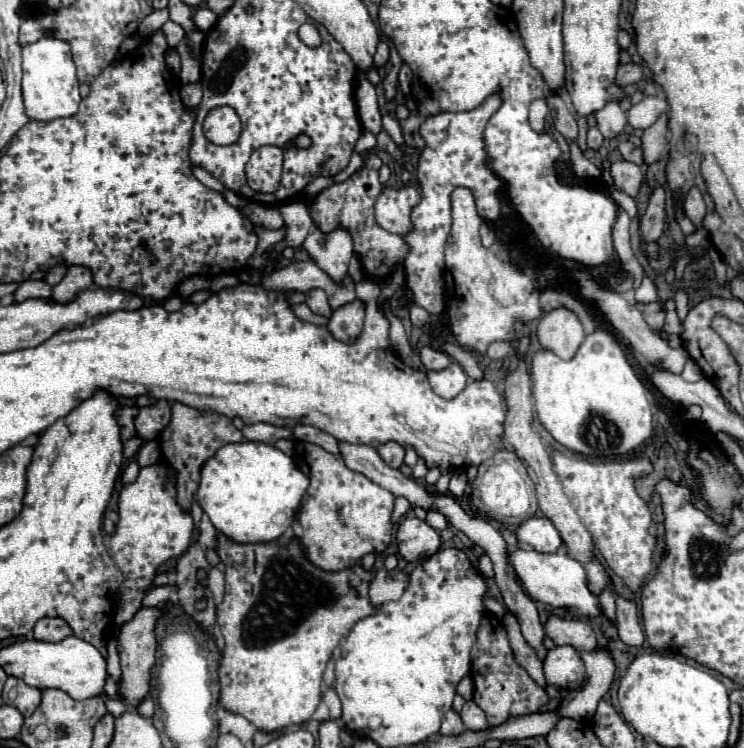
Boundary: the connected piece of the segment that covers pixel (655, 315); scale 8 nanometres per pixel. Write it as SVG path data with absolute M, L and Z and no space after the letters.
M657 302L653 304L645 304L645 306L639 306L639 308L645 308L641 314L645 318L645 322L653 328L653 330L659 330L661 332L661 326L665 322L665 312L661 310L661 306Z

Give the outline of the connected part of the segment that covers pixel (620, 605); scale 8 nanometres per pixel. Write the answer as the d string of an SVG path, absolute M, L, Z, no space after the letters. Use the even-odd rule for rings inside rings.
M617 598L617 630L619 630L619 638L627 646L639 648L645 640L643 628L641 628L639 618L637 618L637 608L631 600Z

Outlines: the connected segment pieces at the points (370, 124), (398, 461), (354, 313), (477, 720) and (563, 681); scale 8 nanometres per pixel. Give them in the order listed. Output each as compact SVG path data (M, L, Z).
M363 72L357 74L355 98L357 98L357 112L359 112L363 128L377 134L383 128L379 106L377 106L377 94L375 94L375 86L367 80L367 76Z
M387 442L383 444L379 450L379 456L391 466L391 468L399 468L403 464L403 456L405 456L405 448L397 442Z
M355 300L333 312L331 320L327 322L327 330L341 342L353 342L353 338L357 338L357 334L363 330L363 318L365 306L361 300Z
M465 702L463 710L459 712L461 718L463 718L463 724L469 728L469 730L487 730L489 724L487 724L487 718L485 718L485 712L473 702Z
M555 646L543 660L543 672L549 684L577 688L585 680L585 666L573 646Z

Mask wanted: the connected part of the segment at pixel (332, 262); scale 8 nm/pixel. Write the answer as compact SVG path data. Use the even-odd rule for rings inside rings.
M315 228L305 238L303 248L307 250L309 258L329 274L329 278L335 282L347 278L349 260L353 256L353 240L347 230L337 228L329 234L323 234L319 228Z

